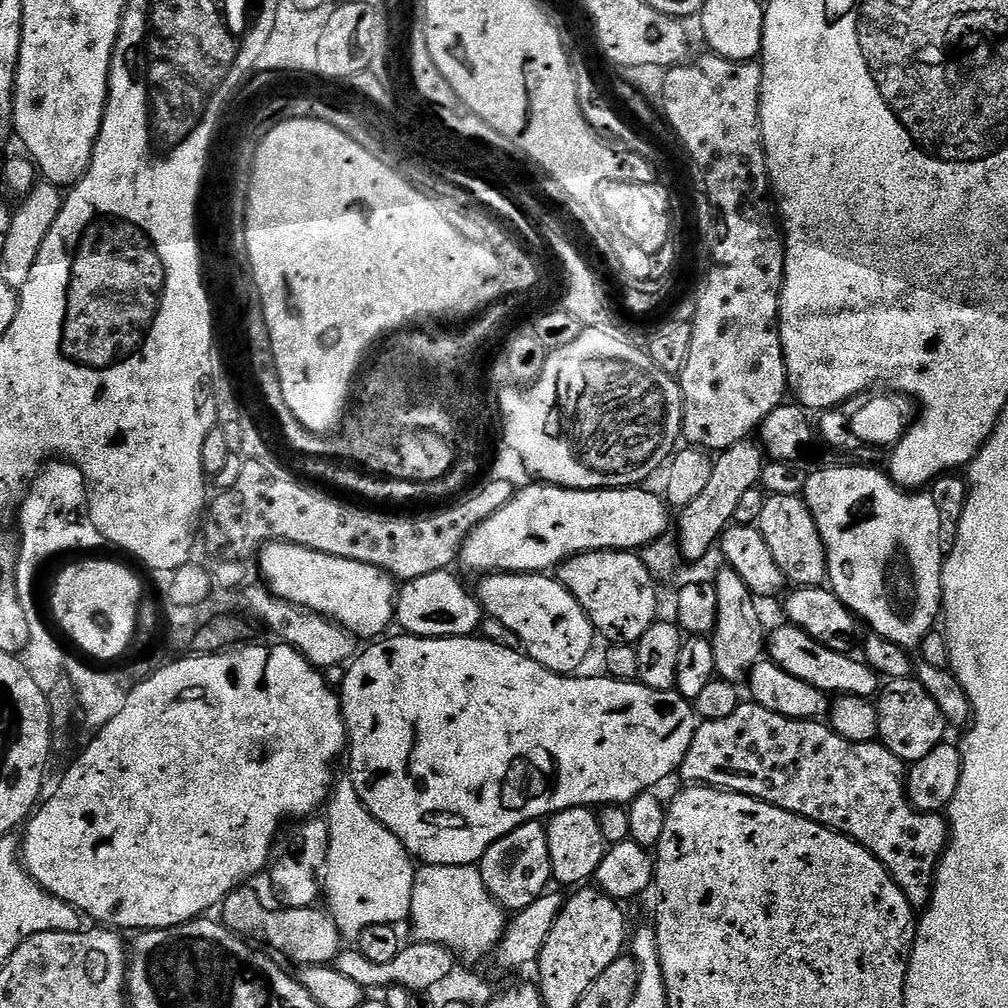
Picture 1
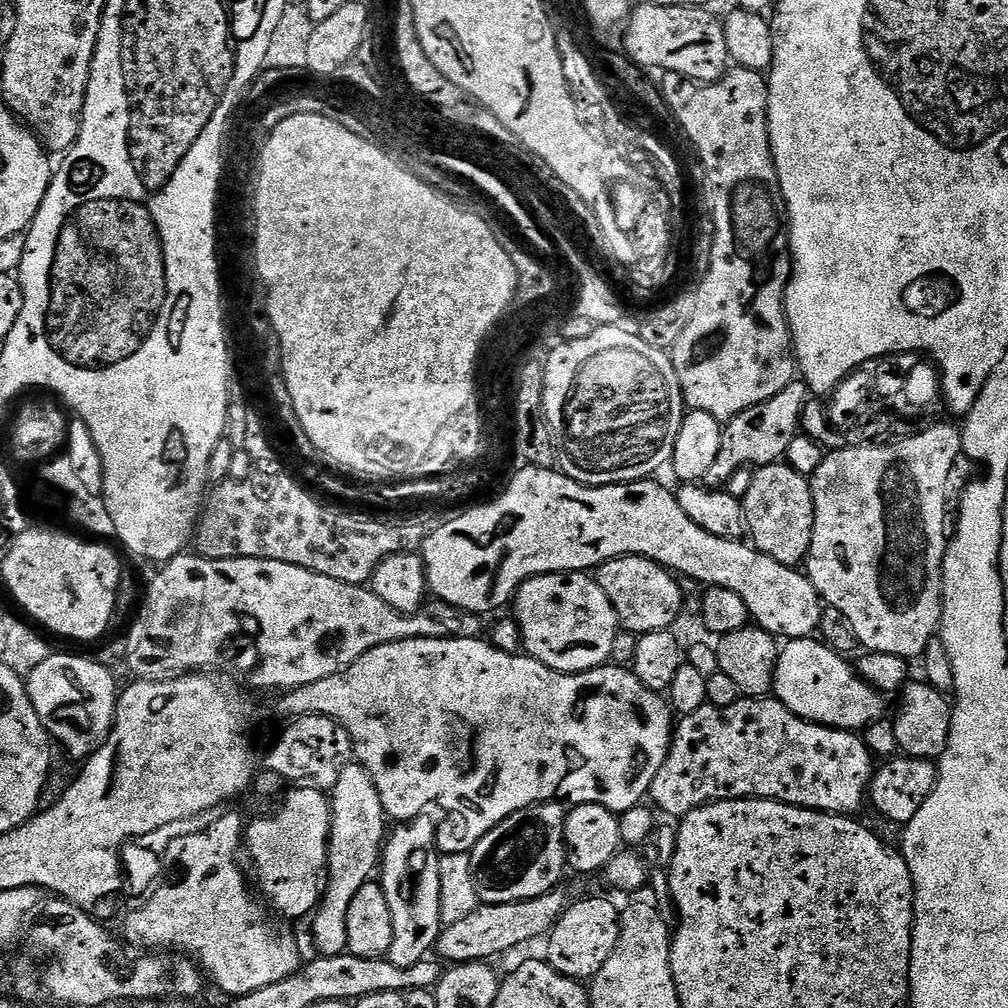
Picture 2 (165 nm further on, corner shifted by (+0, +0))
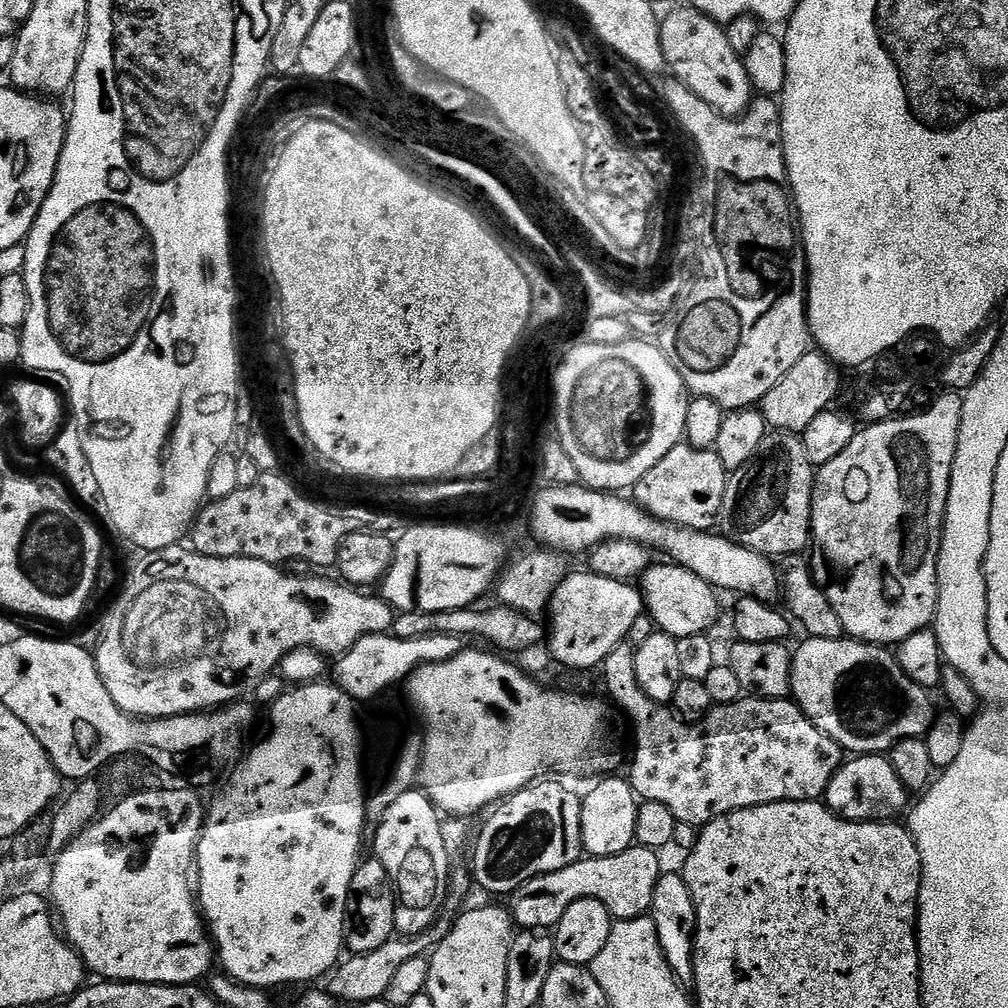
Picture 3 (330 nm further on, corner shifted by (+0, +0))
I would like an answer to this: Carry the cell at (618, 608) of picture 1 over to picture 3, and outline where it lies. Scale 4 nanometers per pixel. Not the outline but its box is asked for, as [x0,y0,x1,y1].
[638,563,719,640]

